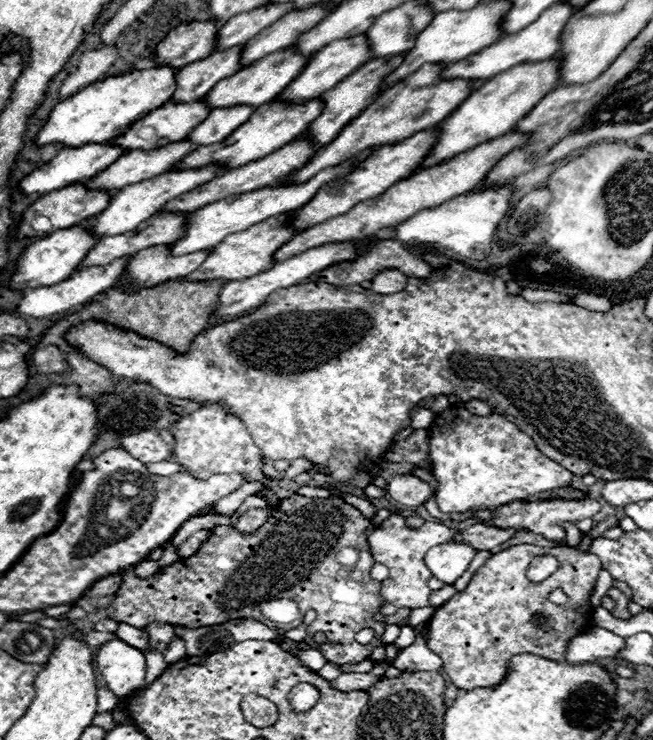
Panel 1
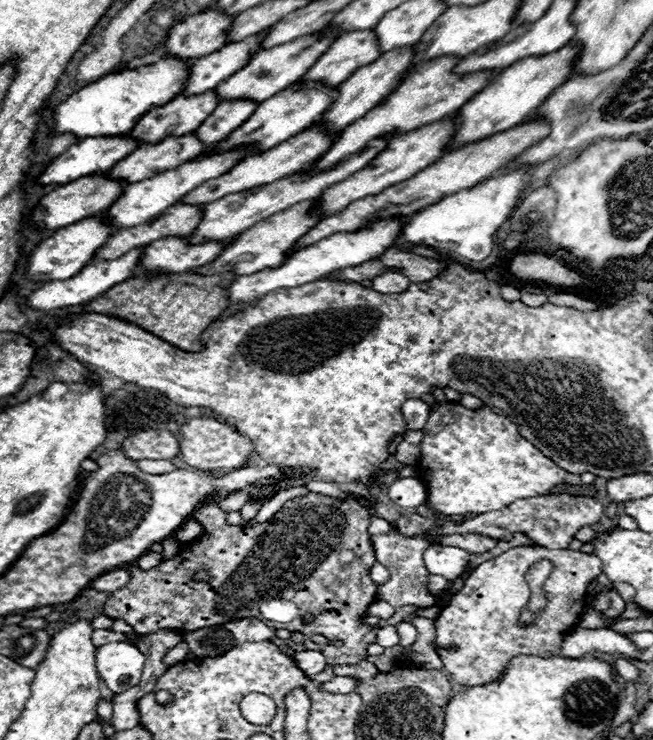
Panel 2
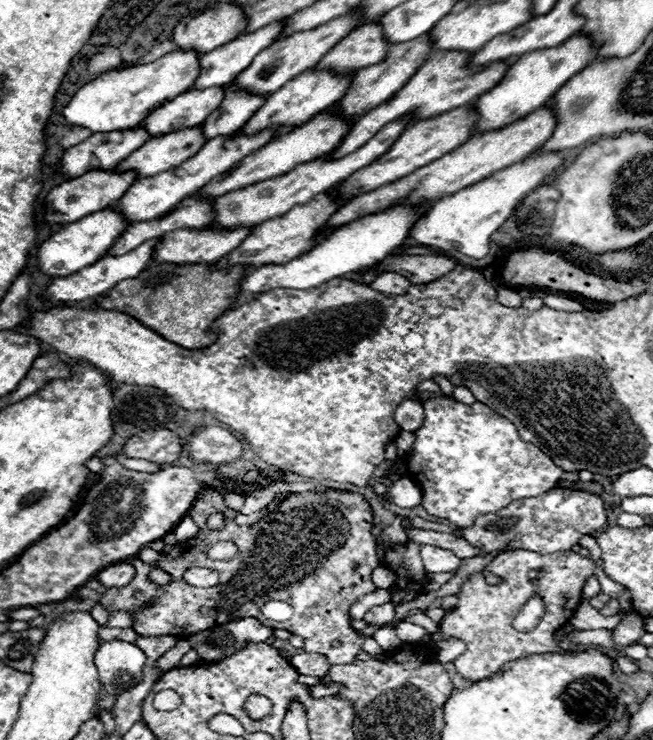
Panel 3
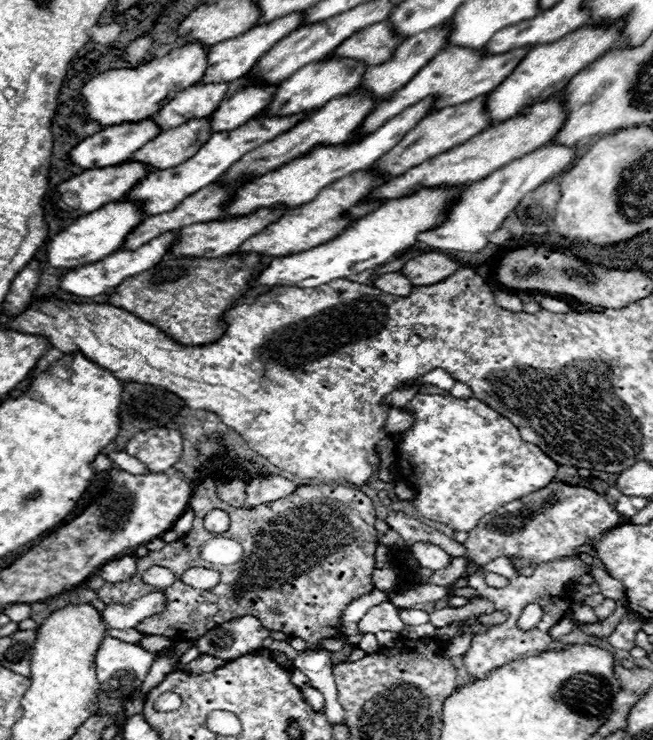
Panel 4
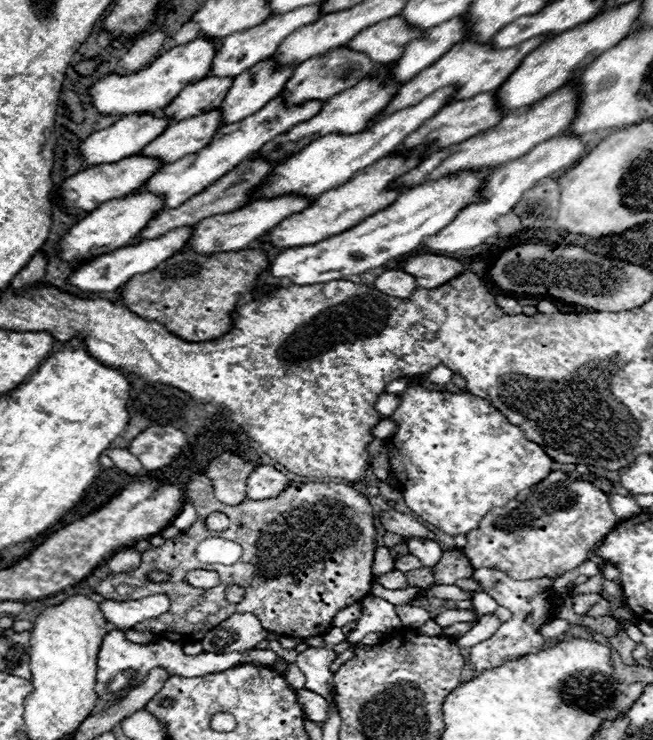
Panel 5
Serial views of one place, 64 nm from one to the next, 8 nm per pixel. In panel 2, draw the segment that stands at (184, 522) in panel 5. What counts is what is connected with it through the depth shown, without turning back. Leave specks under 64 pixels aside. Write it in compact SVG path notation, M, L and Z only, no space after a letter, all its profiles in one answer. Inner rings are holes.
M186 522L186 526L182 530L178 530L176 538L178 538L178 542L188 542L188 540L196 538L198 534L202 534L202 526L198 526L196 522Z

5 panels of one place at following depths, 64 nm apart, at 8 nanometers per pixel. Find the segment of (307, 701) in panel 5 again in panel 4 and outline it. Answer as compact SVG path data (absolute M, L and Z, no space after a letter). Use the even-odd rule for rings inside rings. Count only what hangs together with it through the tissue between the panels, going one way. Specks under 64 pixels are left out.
M306 686L306 688L302 690L302 694L304 694L304 698L310 702L310 706L312 706L314 710L320 710L320 708L324 706L324 696L322 696L322 692L318 692L316 688Z

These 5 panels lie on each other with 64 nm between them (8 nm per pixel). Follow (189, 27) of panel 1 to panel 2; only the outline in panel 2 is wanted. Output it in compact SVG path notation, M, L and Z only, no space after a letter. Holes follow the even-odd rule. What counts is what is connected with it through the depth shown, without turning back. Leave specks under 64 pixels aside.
M216 10L188 16L168 32L164 42L166 56L188 62L220 50L226 44L226 30L230 28L232 20L234 18L218 14Z

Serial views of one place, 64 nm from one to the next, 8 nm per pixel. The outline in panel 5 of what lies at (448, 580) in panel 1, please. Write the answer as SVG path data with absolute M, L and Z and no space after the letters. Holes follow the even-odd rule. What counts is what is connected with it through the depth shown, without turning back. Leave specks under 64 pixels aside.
M404 538L404 542L408 544L410 554L414 554L428 568L434 568L442 558L442 548L438 542L430 542L422 538Z

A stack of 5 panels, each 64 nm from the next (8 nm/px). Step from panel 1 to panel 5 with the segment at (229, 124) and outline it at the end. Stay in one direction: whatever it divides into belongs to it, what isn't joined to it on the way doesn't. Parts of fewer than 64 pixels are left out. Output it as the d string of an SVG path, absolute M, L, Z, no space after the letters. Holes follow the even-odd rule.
M266 58L266 62L258 62L258 66L252 66L250 70L246 70L246 74L234 78L220 106L220 126L240 122L264 108L282 92L284 82L290 76L292 68L278 70L274 68L274 62Z

